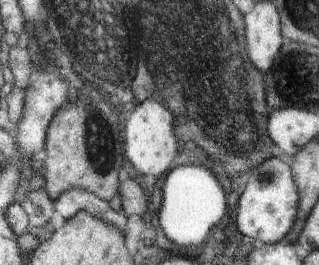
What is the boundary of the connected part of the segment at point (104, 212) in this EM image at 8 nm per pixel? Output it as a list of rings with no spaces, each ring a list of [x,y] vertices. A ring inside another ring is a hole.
[[[72,187],[64,193],[60,193],[54,201],[55,210],[64,217],[64,219],[70,219],[73,215],[76,215],[78,211],[86,211],[90,213],[92,217],[96,219],[102,219],[104,223],[108,225],[114,225],[116,229],[120,229],[124,235],[128,231],[128,219],[124,211],[115,211],[108,201],[100,199],[98,195],[86,191],[86,189],[78,189],[78,187]]]

